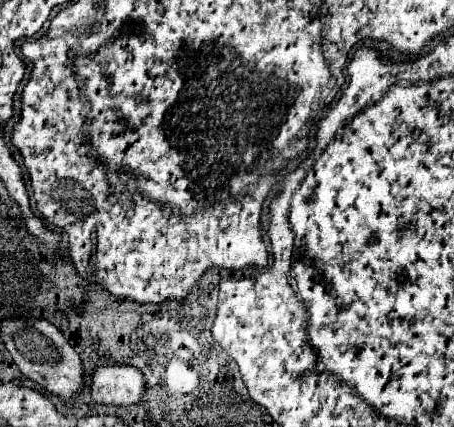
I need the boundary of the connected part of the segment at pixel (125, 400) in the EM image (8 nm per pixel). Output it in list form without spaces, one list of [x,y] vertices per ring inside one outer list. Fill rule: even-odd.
[[[97,367],[91,385],[93,399],[101,405],[133,407],[143,401],[145,375],[135,367]]]

